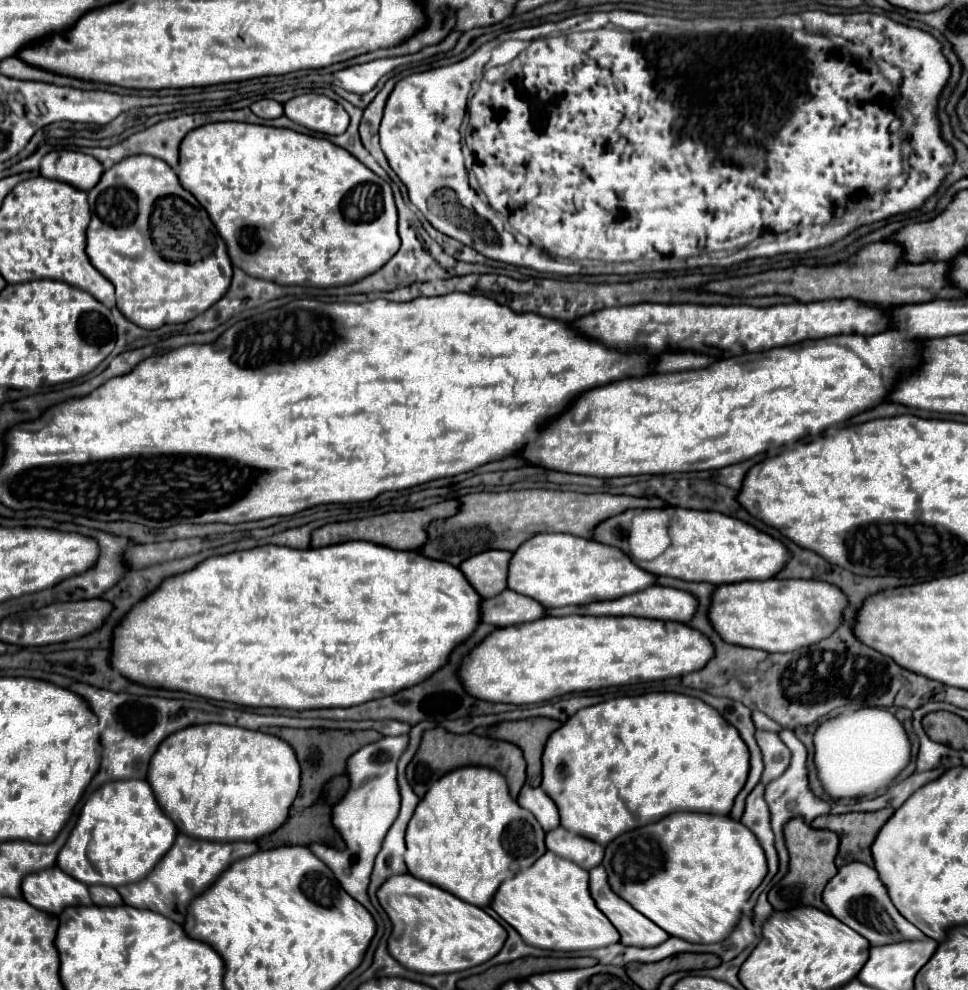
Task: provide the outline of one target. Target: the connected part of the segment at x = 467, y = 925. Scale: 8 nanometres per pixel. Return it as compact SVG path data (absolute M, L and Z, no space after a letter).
M409 873L389 877L377 891L379 905L393 923L387 949L405 969L419 973L453 973L491 959L503 947L507 933L483 909L421 881Z

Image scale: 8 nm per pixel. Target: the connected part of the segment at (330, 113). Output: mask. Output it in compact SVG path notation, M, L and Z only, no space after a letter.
M301 95L285 103L285 115L313 131L327 135L345 133L349 125L347 111L325 95Z

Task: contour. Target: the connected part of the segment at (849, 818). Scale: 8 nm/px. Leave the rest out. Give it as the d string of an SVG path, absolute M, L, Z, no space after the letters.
M885 807L875 813L845 813L845 815L821 815L811 825L815 829L835 831L841 839L837 853L837 867L843 867L851 861L861 861L873 865L871 843L875 841L881 825L893 815L895 809Z

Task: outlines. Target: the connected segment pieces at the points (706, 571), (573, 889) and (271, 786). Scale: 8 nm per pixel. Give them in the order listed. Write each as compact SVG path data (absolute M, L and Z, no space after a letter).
M671 507L671 545L667 551L653 561L633 559L633 563L653 575L723 585L749 579L771 579L779 569L783 569L783 557L787 557L787 549L777 539L739 519L717 511Z
M547 851L531 869L507 879L491 901L493 911L509 923L527 945L553 951L583 951L619 943L615 927L591 901L589 873L573 861Z
M219 723L193 725L161 741L151 757L147 783L159 807L175 823L179 833L207 841L253 841L273 833L287 819L295 789L299 789L299 763L291 747L283 745L279 737Z

